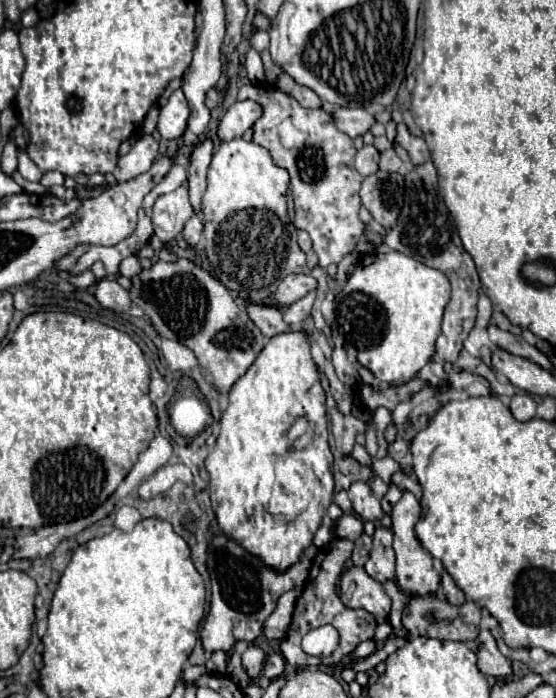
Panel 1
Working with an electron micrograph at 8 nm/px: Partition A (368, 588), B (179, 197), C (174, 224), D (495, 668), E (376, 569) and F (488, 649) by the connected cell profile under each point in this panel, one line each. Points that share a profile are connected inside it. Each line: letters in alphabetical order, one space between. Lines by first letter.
A
B C
D F
E

